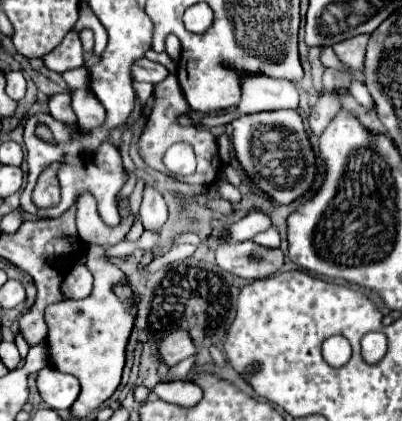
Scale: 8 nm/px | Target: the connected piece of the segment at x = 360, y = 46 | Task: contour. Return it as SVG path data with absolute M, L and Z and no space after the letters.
M352 37L348 41L340 41L340 43L334 45L334 53L348 67L362 69L364 67L364 51L366 51L368 39L370 37Z

